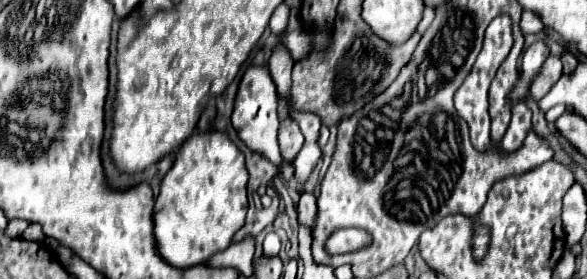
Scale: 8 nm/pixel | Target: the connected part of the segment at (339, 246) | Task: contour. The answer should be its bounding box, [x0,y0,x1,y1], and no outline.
[326,229,372,255]

